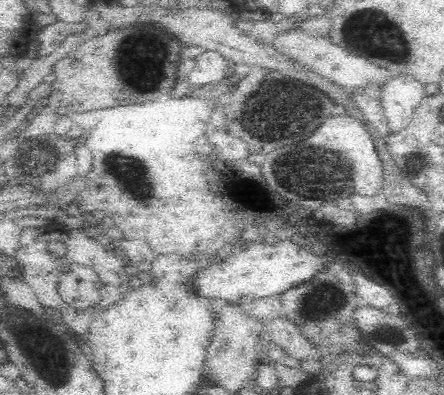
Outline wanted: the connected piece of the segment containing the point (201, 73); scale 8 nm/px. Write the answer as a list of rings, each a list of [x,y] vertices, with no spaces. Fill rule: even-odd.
[[[204,51],[195,58],[195,67],[192,71],[185,71],[184,75],[189,78],[189,83],[197,87],[221,82],[229,85],[227,75],[228,68],[232,65],[219,52]]]

